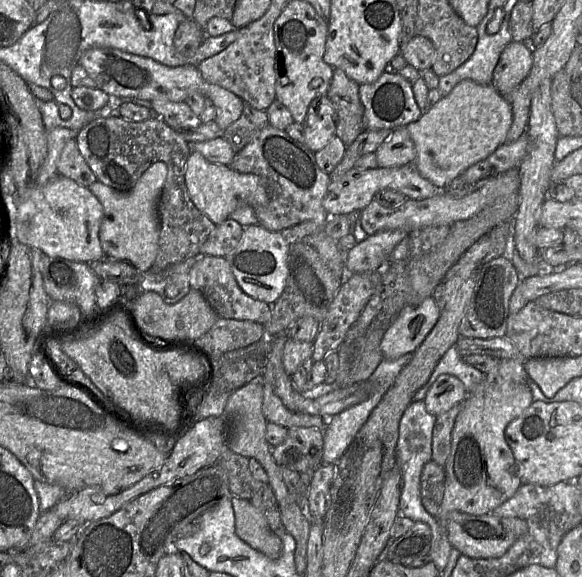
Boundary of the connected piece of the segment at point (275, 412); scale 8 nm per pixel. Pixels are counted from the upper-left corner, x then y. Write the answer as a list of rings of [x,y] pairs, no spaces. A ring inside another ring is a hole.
[[[263,383],[262,412],[267,422],[272,422],[287,429],[294,427],[317,428],[324,434],[325,420],[317,415],[288,410],[276,396],[269,384]]]

